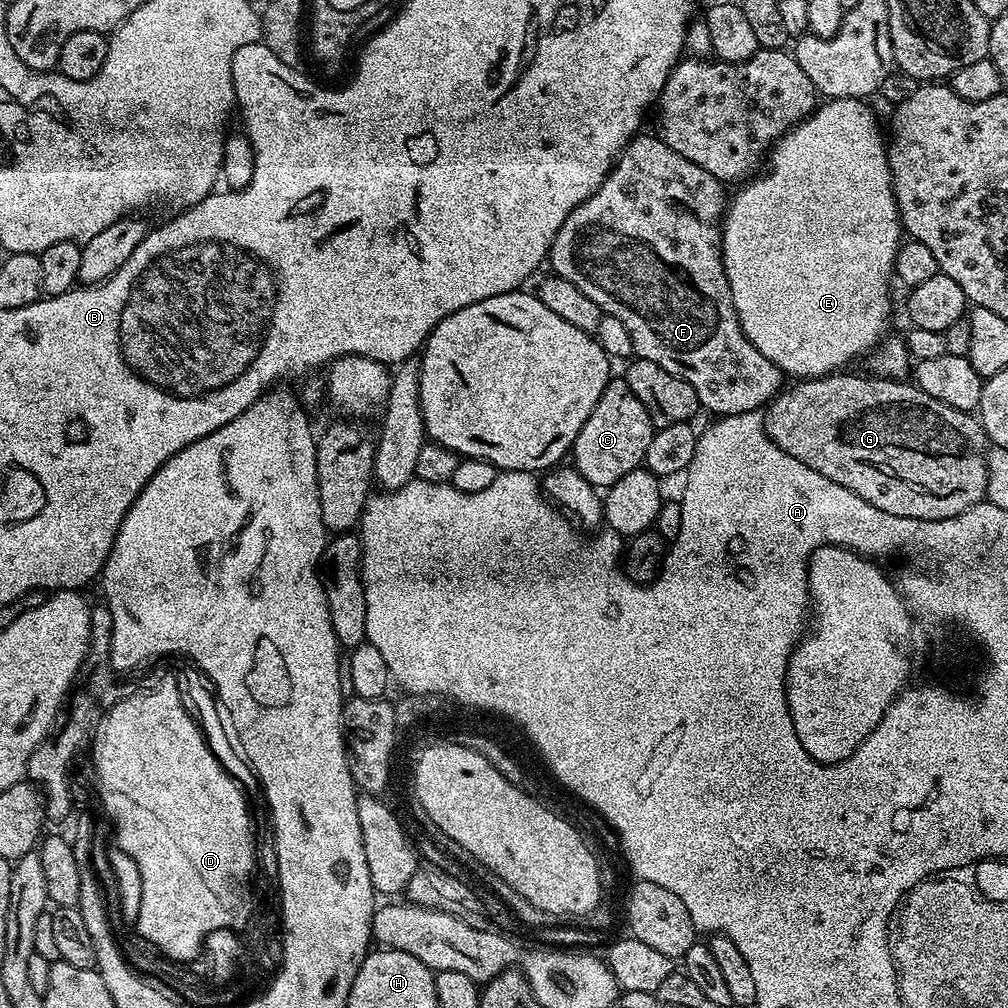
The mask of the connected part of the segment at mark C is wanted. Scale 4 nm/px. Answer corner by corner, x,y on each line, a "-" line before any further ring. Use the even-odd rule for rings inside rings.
623,378
609,379
606,390
602,390
602,398
598,398
598,406
590,410
590,418
586,418
582,430
578,430
578,438
573,442
570,453
571,463
576,472
586,478
586,482
590,482
597,490
607,490
614,482
618,482
618,478
622,478
622,474
630,474
630,470
645,463
653,433
654,425
650,414
646,414
646,406
634,398
628,383

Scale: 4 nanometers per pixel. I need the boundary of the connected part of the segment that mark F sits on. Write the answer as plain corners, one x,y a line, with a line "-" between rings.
644,135
633,136
632,141
616,157
602,186
598,186
598,190
594,190
594,194
590,194
590,198
586,198
586,202
582,202
568,213
552,243
551,271
557,276
566,278
566,282
574,282
574,286
578,286
578,290
582,290
582,294
586,294
586,298
590,298
590,302
594,302
600,307
603,315
618,318
618,322
622,322
622,326
626,326
626,331
630,334
633,353
639,359
658,362
662,366
662,370
670,370
670,374
681,376
683,380
690,382
690,386
694,386
694,390
698,394
701,409
709,408
710,411
716,412
717,417
763,409
765,405
775,400
781,391
782,373
778,366
774,366
774,362
770,362
770,358
762,358
762,354
758,354
756,347
748,341
738,322
738,314
734,310
734,302
724,269
722,247
721,224
726,211
725,185
714,179
706,170
702,170
702,166
690,162
690,158
682,158
682,154
670,150
670,146
666,146
666,142
661,140
659,135

